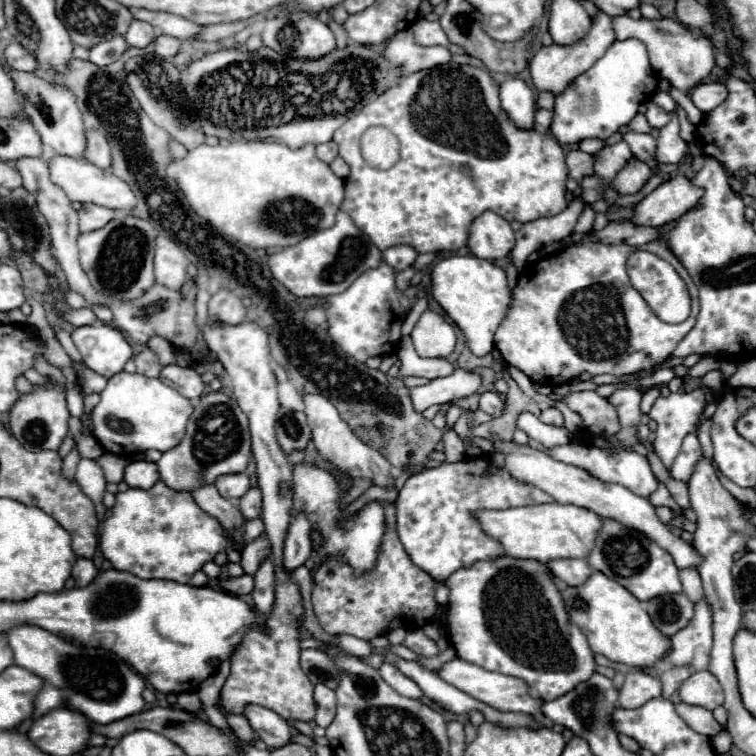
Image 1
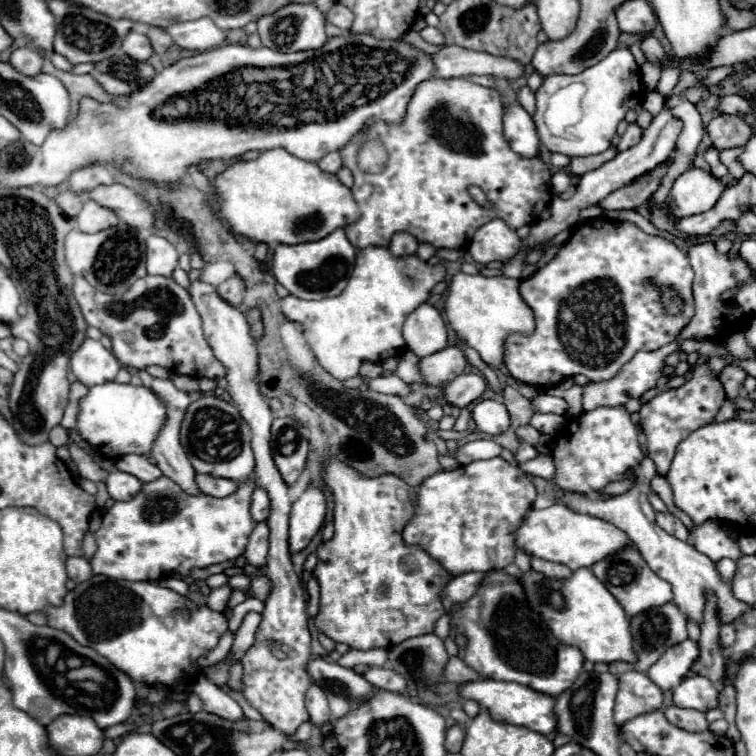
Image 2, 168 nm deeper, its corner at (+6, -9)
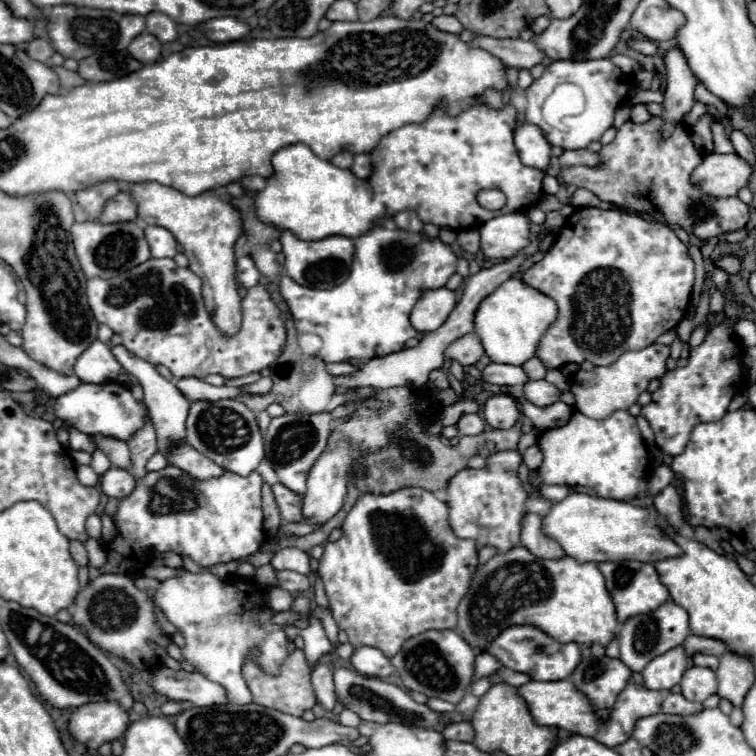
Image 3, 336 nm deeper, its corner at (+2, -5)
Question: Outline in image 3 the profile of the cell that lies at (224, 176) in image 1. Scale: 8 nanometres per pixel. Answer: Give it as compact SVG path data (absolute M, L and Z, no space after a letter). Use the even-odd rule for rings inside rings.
M304 144L280 148L272 156L272 168L274 174L266 178L266 188L254 194L256 216L274 228L292 230L296 238L320 240L332 234L356 238L366 234L384 216L384 206L374 200L366 180L356 178L350 170L336 168L332 162L320 160Z

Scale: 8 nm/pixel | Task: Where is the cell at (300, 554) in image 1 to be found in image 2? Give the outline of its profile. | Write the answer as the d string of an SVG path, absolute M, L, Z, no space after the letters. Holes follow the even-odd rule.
M308 484L302 496L292 504L290 512L290 552L298 552L310 544L314 534L326 520L326 496L320 486Z

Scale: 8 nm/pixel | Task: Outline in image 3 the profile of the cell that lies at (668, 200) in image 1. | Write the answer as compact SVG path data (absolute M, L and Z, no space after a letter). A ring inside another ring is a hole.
M708 154L690 176L692 186L704 190L712 198L736 196L748 184L752 168L738 154Z

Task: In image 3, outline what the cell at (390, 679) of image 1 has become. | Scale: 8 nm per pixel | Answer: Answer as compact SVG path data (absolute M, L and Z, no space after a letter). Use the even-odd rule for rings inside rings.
M358 646L354 650L354 656L350 658L350 664L356 672L364 676L388 678L394 672L394 666L390 664L390 660L378 648L370 648L370 646Z

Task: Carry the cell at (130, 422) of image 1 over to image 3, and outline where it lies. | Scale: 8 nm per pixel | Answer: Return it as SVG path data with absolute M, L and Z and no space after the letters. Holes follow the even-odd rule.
M120 382L106 384L80 384L76 390L56 398L56 416L64 420L64 424L74 426L90 436L110 436L118 440L130 440L146 422L146 404L134 400L128 386Z

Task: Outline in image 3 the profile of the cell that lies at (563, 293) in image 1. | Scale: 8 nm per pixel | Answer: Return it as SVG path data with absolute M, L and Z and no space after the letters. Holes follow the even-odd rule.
M578 208L562 226L558 240L546 256L522 274L522 280L550 296L558 304L558 318L542 336L536 356L548 370L564 364L592 362L594 366L610 366L628 350L642 350L656 342L658 336L678 326L684 310L690 306L694 288L694 260L686 244L664 224L646 222L636 214L600 208Z

